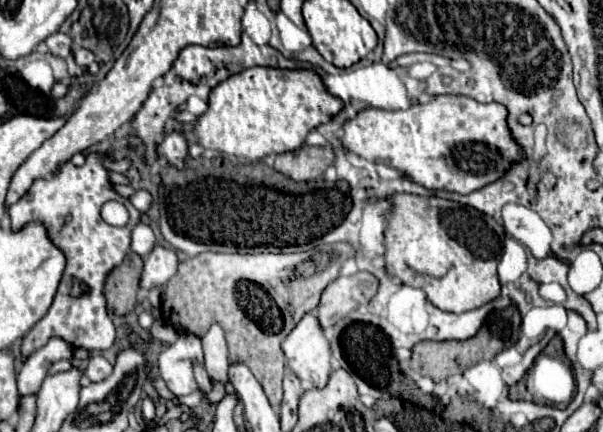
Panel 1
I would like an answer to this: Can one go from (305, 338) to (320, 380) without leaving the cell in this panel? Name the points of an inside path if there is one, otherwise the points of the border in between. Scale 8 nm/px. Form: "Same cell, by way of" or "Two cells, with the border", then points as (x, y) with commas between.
Same cell, by way of (309, 360)

